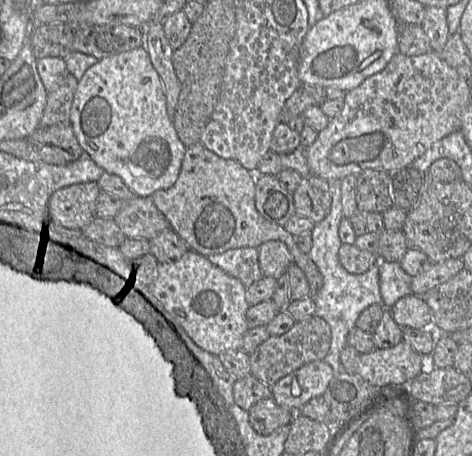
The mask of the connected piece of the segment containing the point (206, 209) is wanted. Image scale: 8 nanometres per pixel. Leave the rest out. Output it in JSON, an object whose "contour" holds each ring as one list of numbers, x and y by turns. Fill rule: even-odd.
{"contour":[[198,142,187,147,175,184,156,191,151,198,168,219,170,228,187,243,189,250,203,256,235,248,258,248,271,240,283,242,291,253,293,263,305,273,310,285,310,296,314,297,323,286,321,272,309,255,298,248,295,237,284,226,268,221,258,212,255,189,255,173,237,161,219,157]]}

